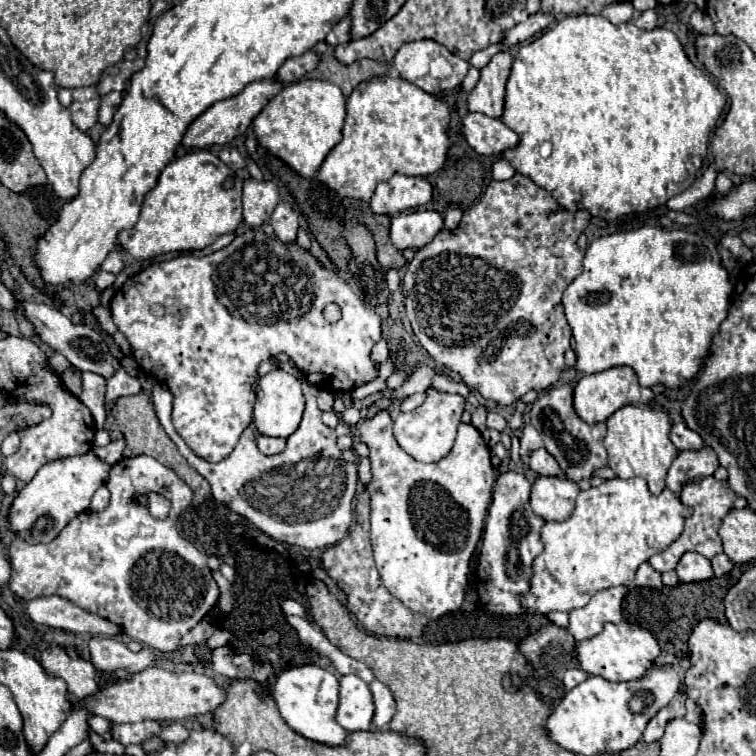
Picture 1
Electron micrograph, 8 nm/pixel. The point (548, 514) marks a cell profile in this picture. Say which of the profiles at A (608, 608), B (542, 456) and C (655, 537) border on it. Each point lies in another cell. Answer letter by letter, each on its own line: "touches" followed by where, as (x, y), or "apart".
A: apart
B: touches (552, 475)
C: touches (570, 512)

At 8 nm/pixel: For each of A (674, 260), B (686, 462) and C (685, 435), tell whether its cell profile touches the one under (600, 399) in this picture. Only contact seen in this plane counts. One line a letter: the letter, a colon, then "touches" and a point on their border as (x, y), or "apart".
A: touches (616, 366)
B: apart
C: apart

